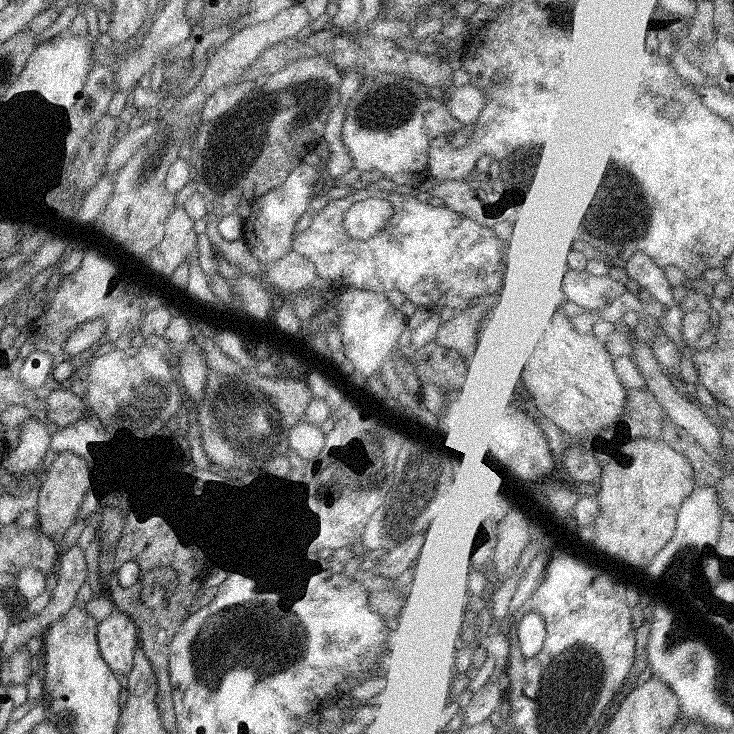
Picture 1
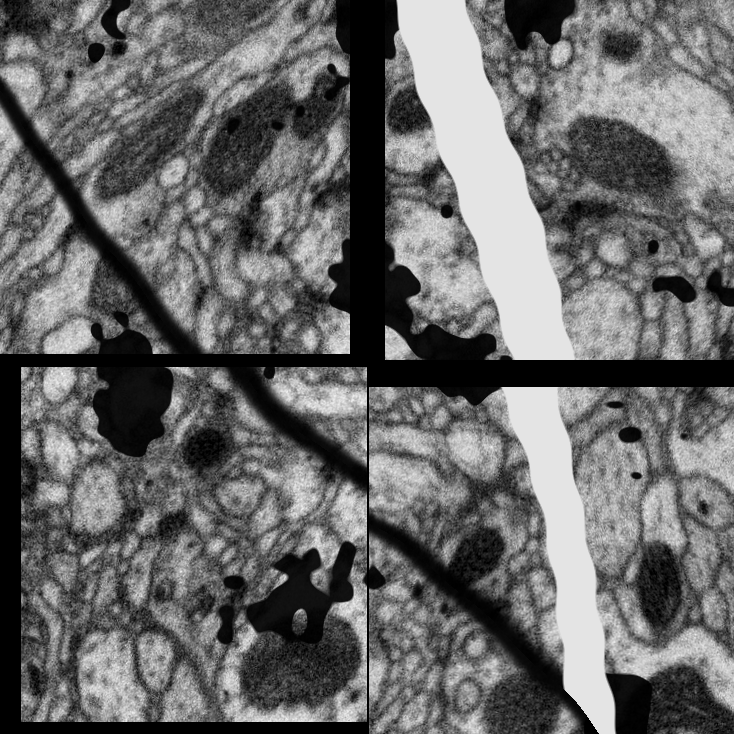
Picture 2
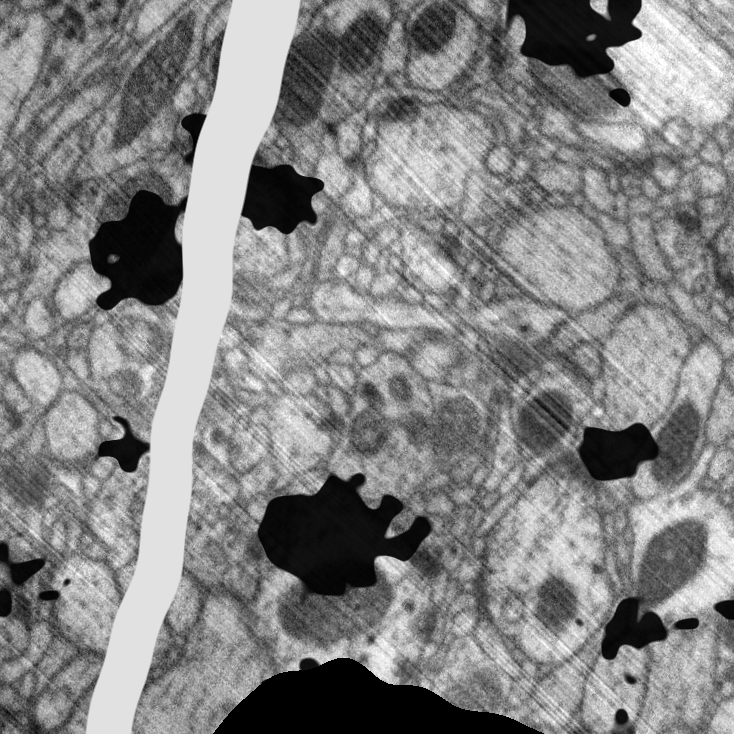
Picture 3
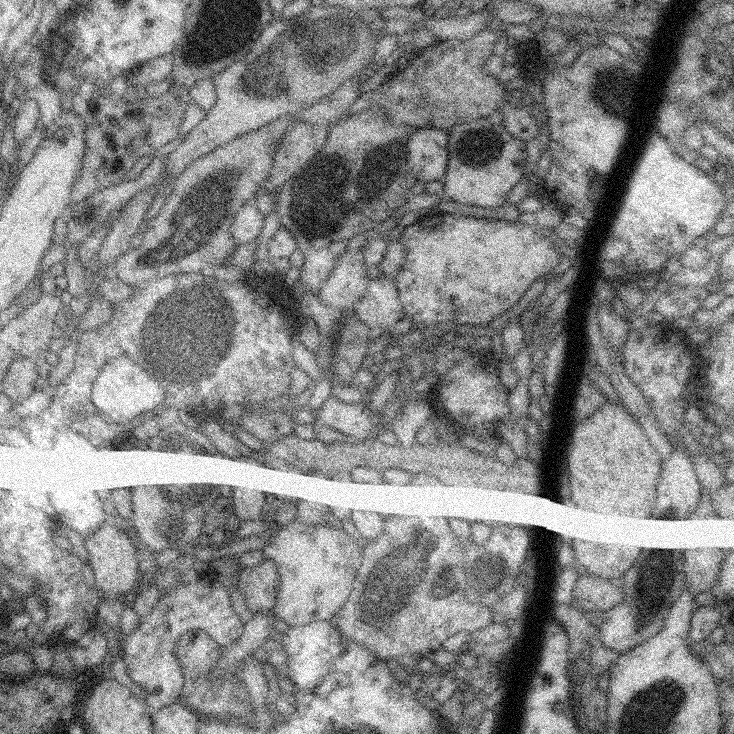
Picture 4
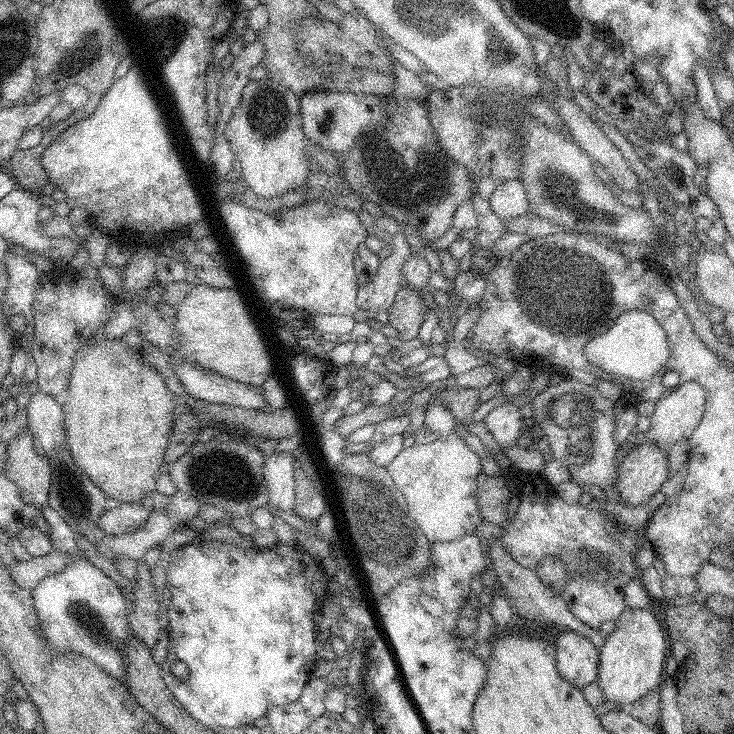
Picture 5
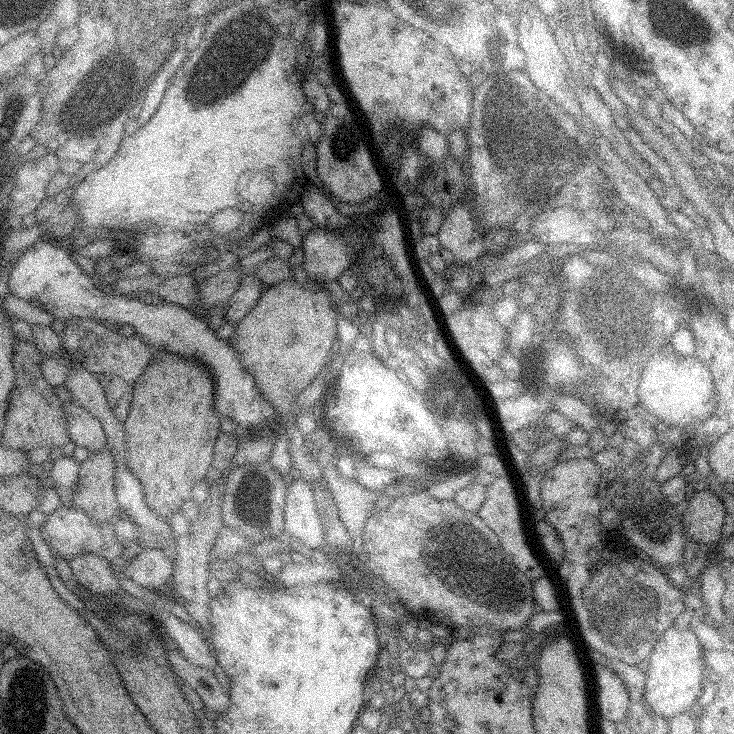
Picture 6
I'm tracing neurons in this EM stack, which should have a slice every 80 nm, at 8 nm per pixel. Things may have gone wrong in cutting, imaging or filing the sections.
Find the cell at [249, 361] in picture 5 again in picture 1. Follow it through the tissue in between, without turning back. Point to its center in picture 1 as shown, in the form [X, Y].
[569, 373]

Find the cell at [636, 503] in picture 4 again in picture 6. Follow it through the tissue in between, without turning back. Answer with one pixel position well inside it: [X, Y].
[170, 439]

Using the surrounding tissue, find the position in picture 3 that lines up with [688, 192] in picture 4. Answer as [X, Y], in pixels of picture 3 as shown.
[701, 74]

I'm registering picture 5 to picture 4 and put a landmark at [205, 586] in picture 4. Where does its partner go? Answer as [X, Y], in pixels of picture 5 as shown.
[542, 505]

